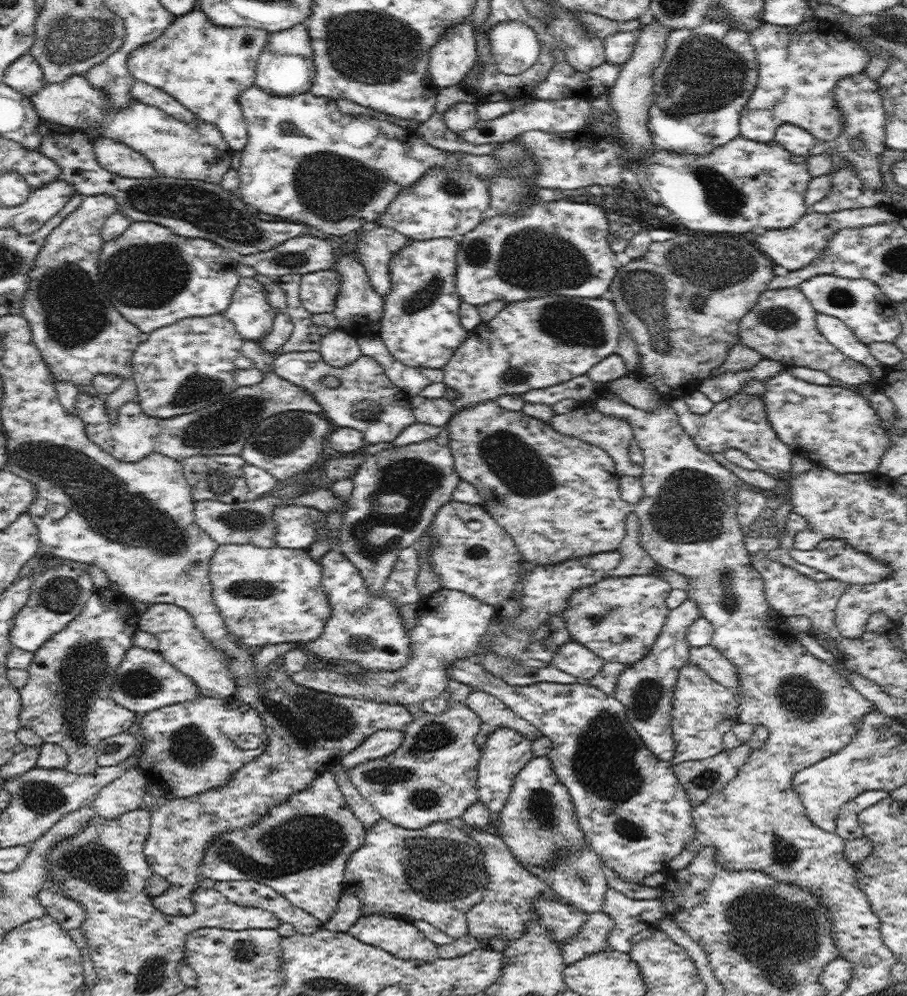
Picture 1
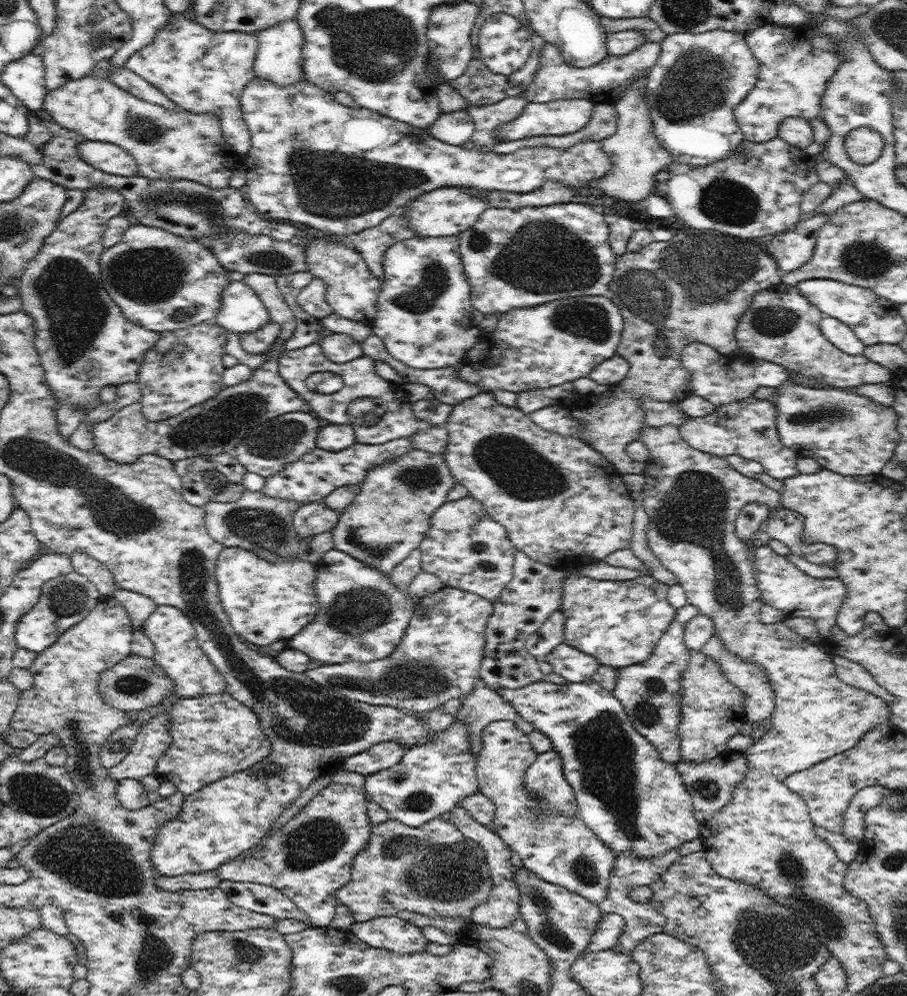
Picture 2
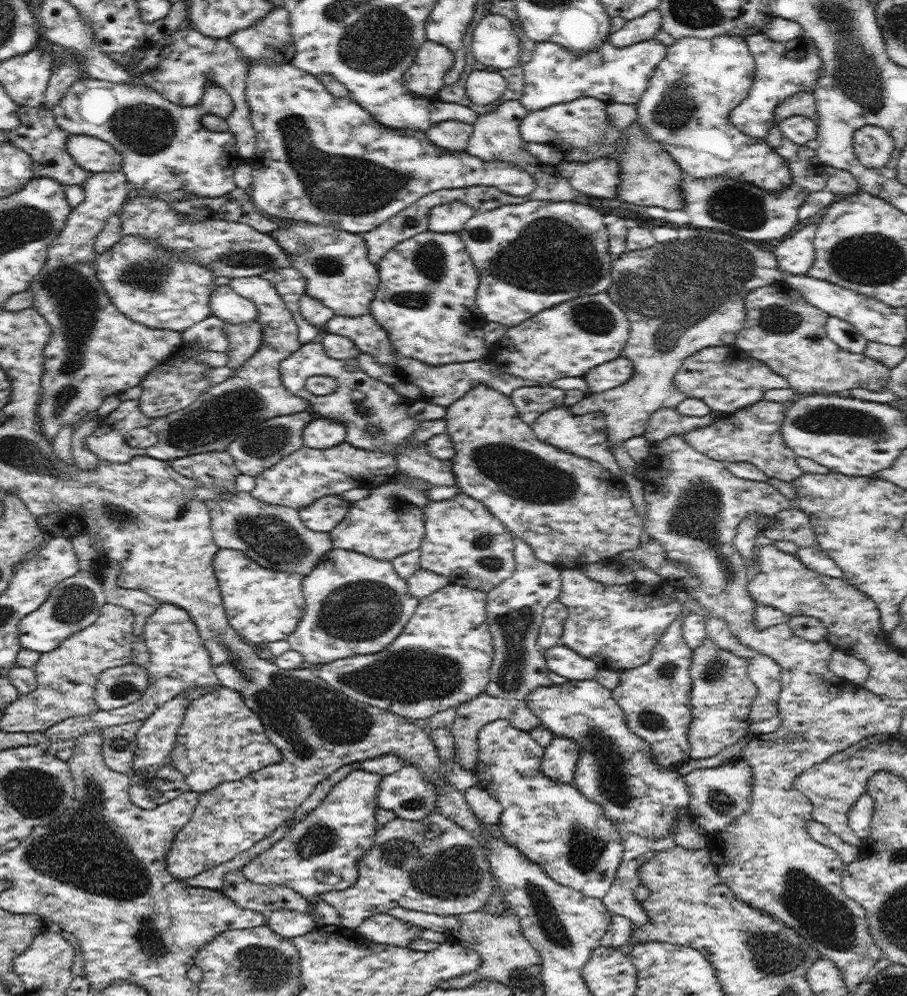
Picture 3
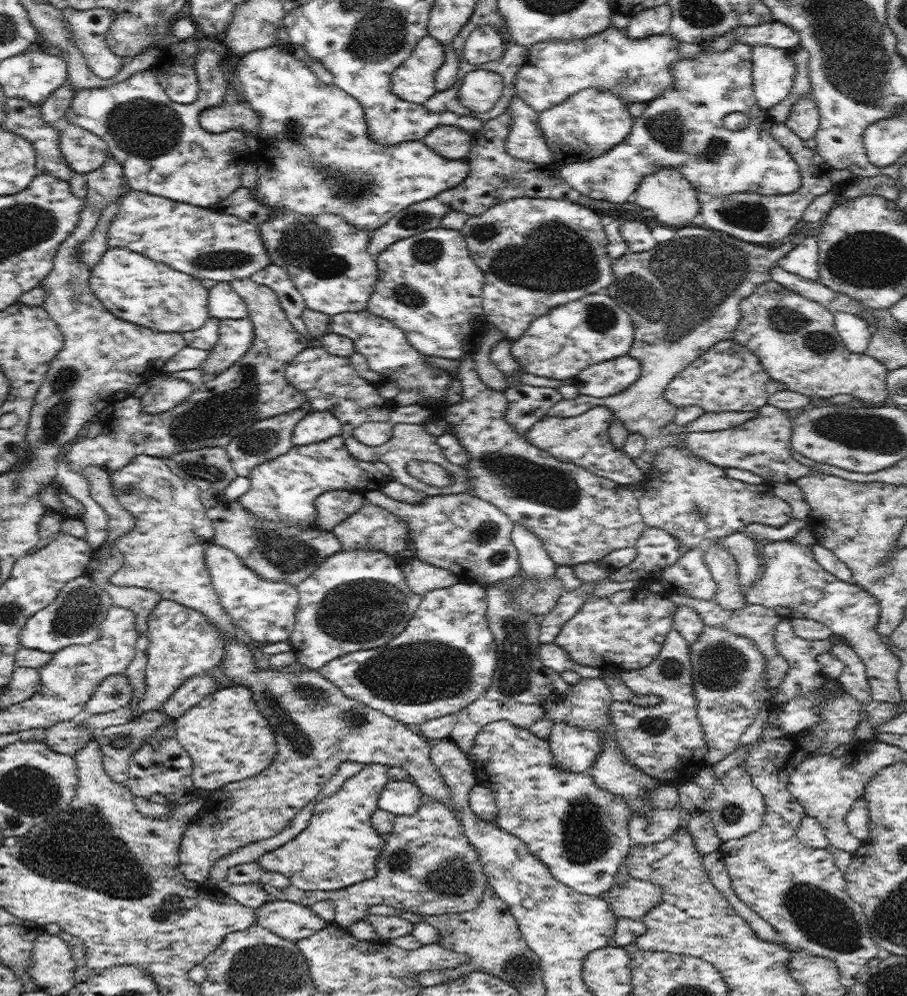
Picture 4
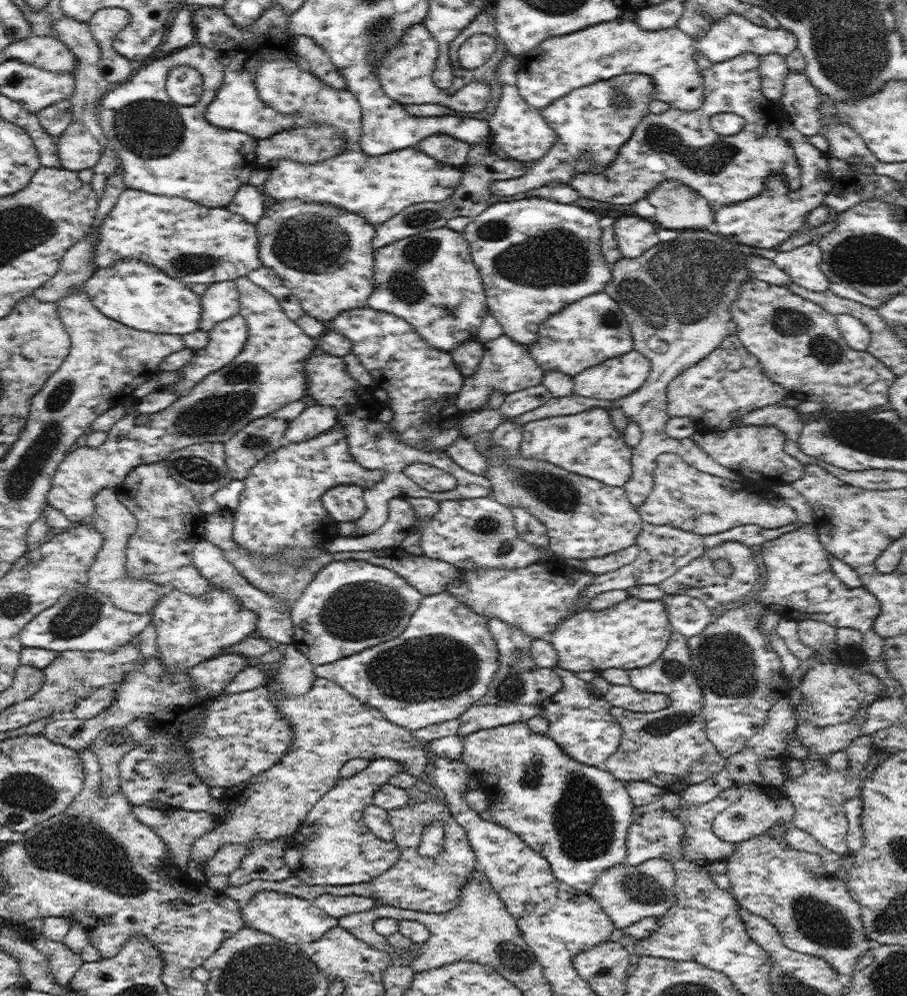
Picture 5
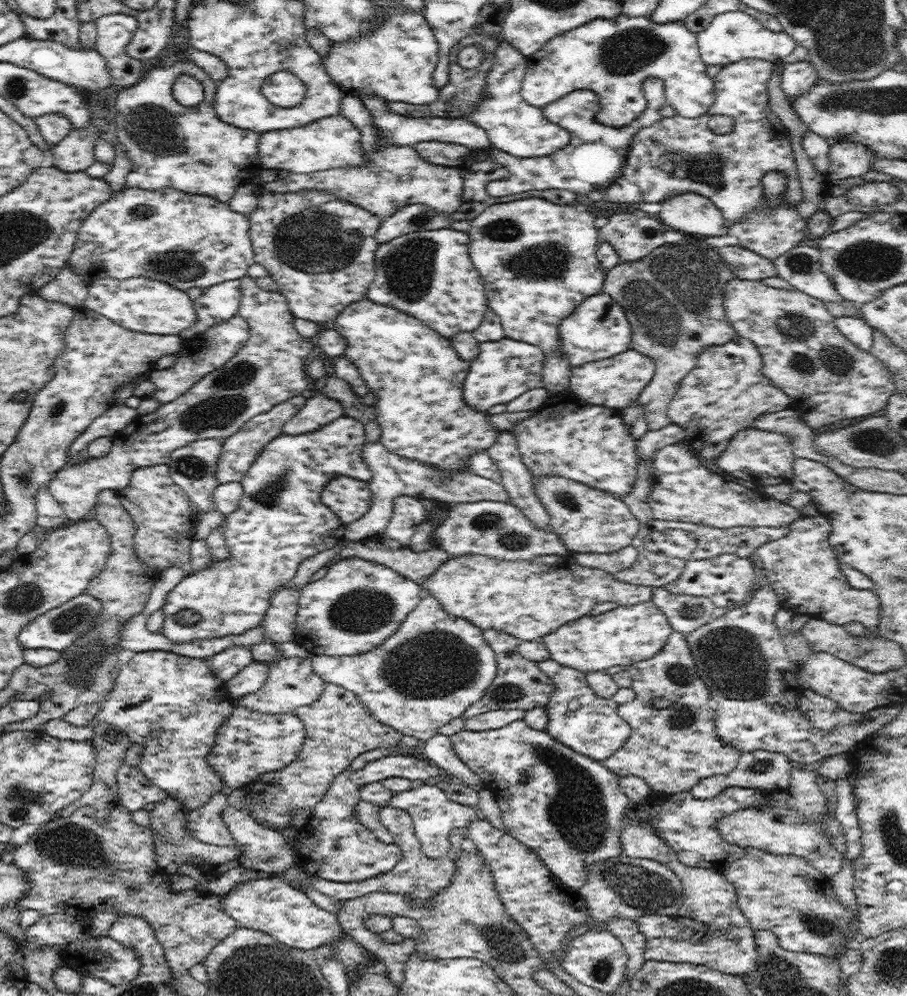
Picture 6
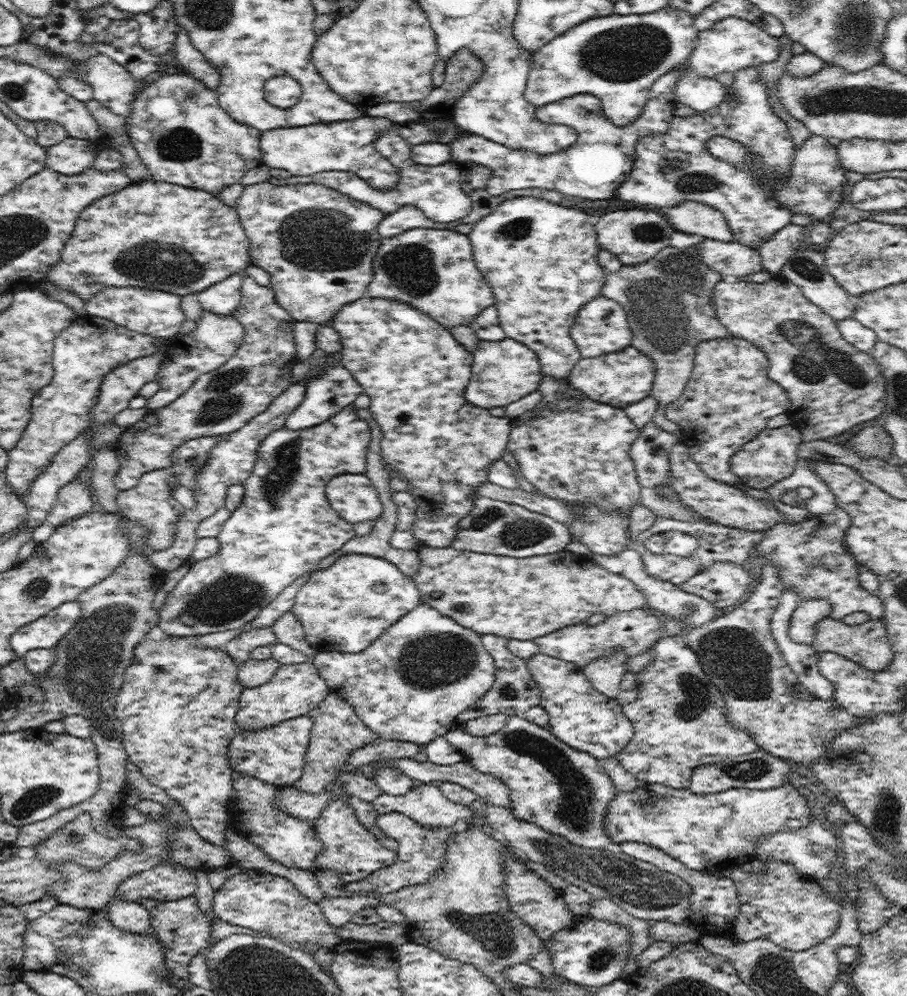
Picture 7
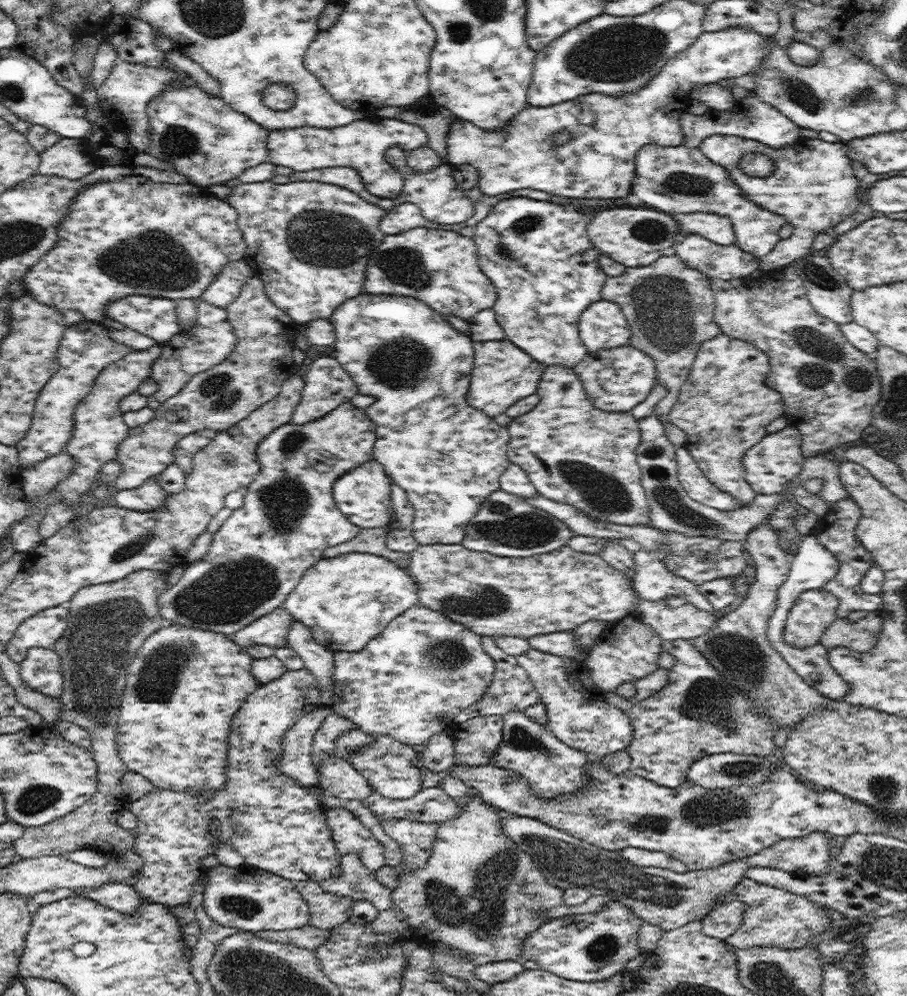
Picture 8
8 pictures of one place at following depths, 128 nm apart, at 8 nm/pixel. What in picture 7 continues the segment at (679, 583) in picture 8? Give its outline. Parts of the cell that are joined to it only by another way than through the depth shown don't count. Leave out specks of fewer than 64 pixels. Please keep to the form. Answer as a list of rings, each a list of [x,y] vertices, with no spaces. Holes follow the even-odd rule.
[[[629,547],[618,556],[602,556],[594,554],[592,559],[596,564],[600,564],[602,568],[606,568],[608,572],[614,572],[622,577],[628,578],[646,597],[647,606],[660,610],[664,614],[668,614],[674,620],[682,620],[686,626],[702,626],[704,623],[715,619],[716,607],[705,598],[698,597],[693,593],[686,593],[681,590],[680,586],[671,584],[667,581],[657,580],[649,576],[642,563],[642,558],[636,550]]]

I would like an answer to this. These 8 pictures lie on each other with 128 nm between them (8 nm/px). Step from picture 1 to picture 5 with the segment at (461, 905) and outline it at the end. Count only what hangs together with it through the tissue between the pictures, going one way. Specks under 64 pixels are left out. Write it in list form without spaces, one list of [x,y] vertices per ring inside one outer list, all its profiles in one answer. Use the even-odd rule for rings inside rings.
[[[426,799],[426,801],[420,801],[420,803],[413,805],[408,804],[404,808],[398,808],[398,810],[388,810],[388,818],[393,828],[392,841],[400,848],[400,857],[390,869],[368,883],[339,887],[308,886],[302,878],[291,875],[286,880],[251,880],[242,884],[242,886],[229,886],[224,890],[224,893],[230,899],[234,899],[243,905],[248,904],[252,900],[252,896],[258,894],[258,890],[262,890],[262,892],[276,890],[280,894],[292,894],[292,896],[310,901],[316,900],[320,894],[332,894],[334,896],[364,895],[365,897],[372,897],[372,900],[378,900],[380,904],[398,906],[398,908],[406,910],[406,913],[420,911],[440,914],[452,910],[460,902],[462,890],[468,884],[470,874],[478,865],[464,828],[454,820],[449,807],[441,801],[436,801],[436,799]],[[434,820],[444,822],[444,830],[446,830],[444,847],[442,847],[440,854],[428,857],[420,854],[418,846],[420,846],[424,828],[428,824],[432,824]]]

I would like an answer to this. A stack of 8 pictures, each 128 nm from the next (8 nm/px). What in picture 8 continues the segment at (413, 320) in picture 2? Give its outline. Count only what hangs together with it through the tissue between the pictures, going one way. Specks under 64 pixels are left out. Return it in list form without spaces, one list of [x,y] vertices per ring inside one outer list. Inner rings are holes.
[[[426,227],[412,228],[397,235],[385,235],[368,260],[363,292],[373,295],[412,296],[428,304],[433,312],[444,319],[455,316],[465,321],[482,310],[493,308],[497,299],[496,287],[480,268],[478,248],[473,237],[461,235],[458,231]]]

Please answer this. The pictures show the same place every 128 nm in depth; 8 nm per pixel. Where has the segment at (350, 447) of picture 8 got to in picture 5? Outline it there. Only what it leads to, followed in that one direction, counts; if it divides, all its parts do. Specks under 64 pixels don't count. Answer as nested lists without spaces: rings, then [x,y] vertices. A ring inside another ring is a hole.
[[[337,422],[328,432],[304,442],[292,442],[288,446],[280,446],[278,450],[270,452],[255,464],[243,480],[245,487],[240,495],[238,508],[234,511],[233,541],[251,554],[258,554],[261,558],[273,558],[286,546],[289,546],[289,549],[294,547],[310,549],[316,545],[327,545],[336,539],[338,522],[332,521],[326,508],[321,504],[322,494],[340,484],[356,484],[363,489],[372,488],[384,478],[384,471],[367,469],[354,460],[346,437],[348,436],[344,424]],[[210,585],[206,597],[190,597],[175,589],[164,594],[152,609],[150,623],[156,628],[158,636],[156,647],[159,660],[170,674],[176,674],[217,658],[223,649],[230,649],[244,638],[253,636],[258,628],[258,614],[242,608],[236,598]]]

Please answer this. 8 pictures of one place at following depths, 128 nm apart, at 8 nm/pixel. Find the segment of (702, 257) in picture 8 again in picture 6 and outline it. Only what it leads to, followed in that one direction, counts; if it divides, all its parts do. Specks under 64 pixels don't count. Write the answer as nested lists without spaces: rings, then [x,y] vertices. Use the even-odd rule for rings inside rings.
[[[740,245],[719,247],[716,251],[739,279],[761,281],[777,275],[772,261]]]

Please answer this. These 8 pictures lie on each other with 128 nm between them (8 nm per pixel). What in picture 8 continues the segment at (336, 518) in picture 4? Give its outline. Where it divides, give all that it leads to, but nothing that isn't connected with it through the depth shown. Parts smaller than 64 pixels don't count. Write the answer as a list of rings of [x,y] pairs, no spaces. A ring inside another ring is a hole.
[[[372,458],[370,462],[364,462],[360,464],[360,467],[354,468],[347,473],[340,476],[339,480],[336,480],[332,488],[332,496],[329,497],[332,504],[337,506],[346,519],[356,527],[362,528],[381,528],[382,526],[388,526],[392,522],[392,518],[389,516],[392,511],[395,511],[392,503],[392,478],[386,474],[384,466],[378,462],[378,460]]]

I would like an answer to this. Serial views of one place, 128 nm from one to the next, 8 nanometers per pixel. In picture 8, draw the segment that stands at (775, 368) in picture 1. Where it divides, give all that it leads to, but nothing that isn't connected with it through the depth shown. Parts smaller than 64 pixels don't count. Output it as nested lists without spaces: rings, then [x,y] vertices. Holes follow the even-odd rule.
[[[724,333],[705,340],[698,349],[690,376],[682,384],[678,400],[668,420],[686,433],[685,447],[704,476],[720,490],[750,505],[757,492],[744,476],[744,453],[767,435],[767,426],[784,415],[784,401],[776,389],[766,384],[769,358],[745,340]]]

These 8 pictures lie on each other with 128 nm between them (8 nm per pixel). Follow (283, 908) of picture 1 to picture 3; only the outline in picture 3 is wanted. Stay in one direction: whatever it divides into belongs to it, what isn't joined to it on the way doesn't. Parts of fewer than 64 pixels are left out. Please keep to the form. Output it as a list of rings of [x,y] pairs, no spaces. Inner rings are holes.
[[[239,871],[228,872],[219,890],[234,900],[238,906],[261,912],[267,917],[272,911],[282,908],[308,912],[308,900],[296,890],[292,890],[292,887],[258,884],[246,879]]]

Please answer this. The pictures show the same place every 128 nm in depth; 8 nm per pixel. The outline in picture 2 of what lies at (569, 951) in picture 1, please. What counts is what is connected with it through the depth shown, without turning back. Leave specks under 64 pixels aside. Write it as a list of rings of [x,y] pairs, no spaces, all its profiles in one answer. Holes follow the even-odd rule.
[[[602,913],[598,927],[590,937],[586,952],[598,952],[617,948],[624,930],[624,918],[616,913]]]

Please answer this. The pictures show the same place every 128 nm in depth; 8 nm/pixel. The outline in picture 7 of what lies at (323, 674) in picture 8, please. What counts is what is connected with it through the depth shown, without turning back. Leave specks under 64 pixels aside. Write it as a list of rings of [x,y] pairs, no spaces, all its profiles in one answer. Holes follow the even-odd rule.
[[[292,611],[282,613],[271,628],[274,630],[277,642],[287,644],[292,649],[304,653],[309,660],[313,659],[317,651],[309,646],[302,624],[296,620]]]

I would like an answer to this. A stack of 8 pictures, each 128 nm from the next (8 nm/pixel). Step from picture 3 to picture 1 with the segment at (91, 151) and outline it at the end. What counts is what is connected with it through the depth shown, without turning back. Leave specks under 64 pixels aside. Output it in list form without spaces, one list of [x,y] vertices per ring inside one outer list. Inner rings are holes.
[[[100,137],[92,145],[96,161],[109,172],[132,179],[154,179],[159,176],[152,161],[118,139]]]

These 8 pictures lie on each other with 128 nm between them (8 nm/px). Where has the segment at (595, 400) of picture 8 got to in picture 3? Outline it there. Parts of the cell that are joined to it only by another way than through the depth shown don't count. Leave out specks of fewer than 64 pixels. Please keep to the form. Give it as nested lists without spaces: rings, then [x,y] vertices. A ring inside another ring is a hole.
[[[622,355],[614,360],[609,360],[607,363],[599,364],[584,374],[584,379],[588,383],[587,392],[609,391],[611,388],[626,383],[632,377],[633,372],[634,364]]]

